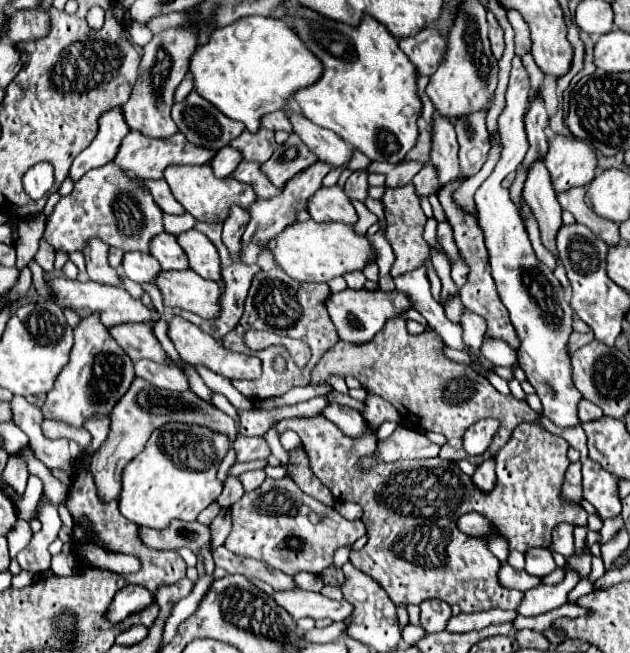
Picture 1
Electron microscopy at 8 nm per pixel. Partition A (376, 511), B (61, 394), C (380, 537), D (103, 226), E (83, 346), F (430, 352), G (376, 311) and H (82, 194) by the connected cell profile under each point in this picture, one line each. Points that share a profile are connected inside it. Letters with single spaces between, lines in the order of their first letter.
A C
B E
D H
F
G

